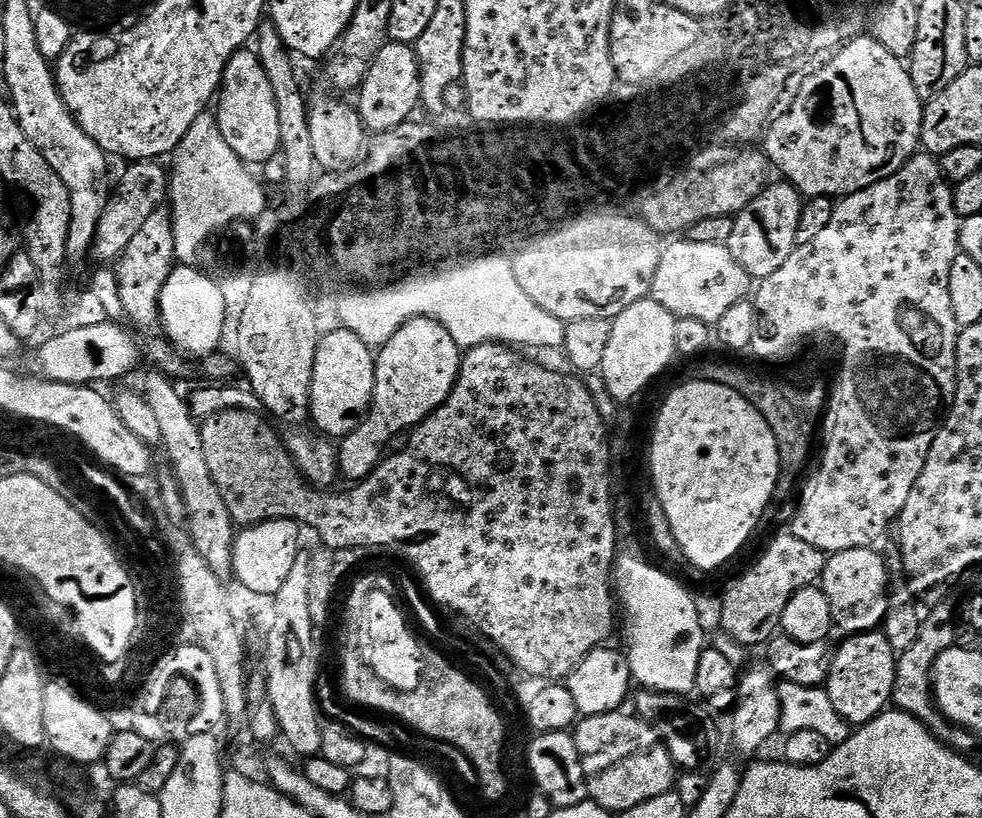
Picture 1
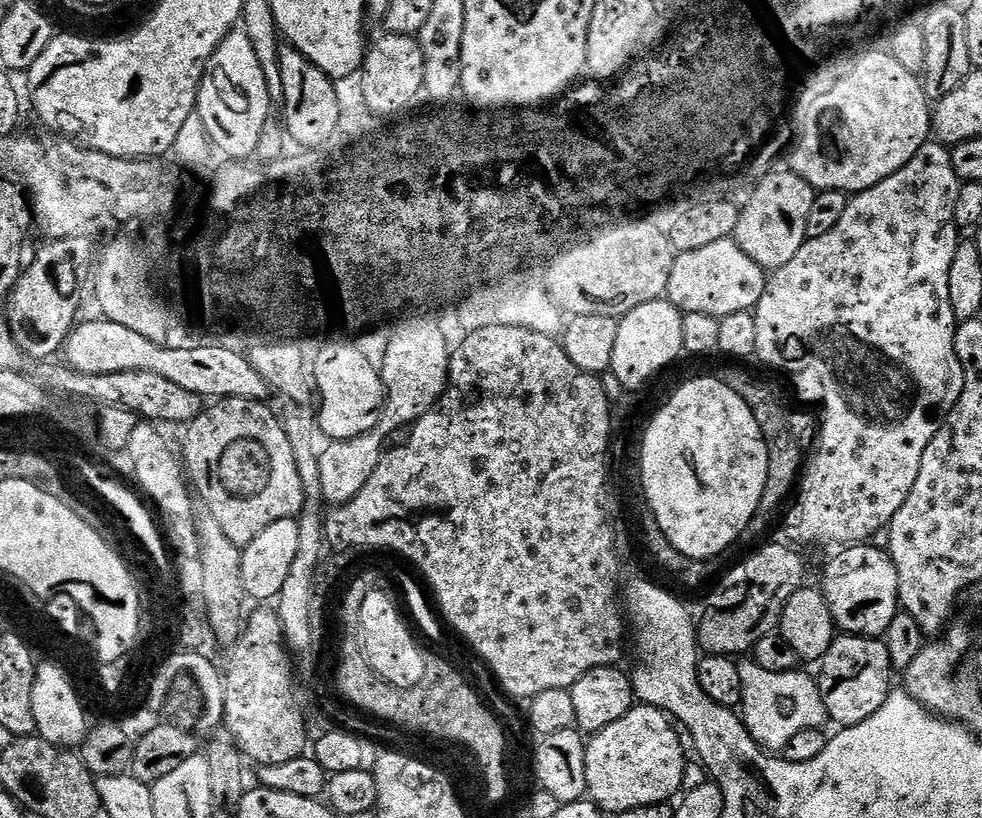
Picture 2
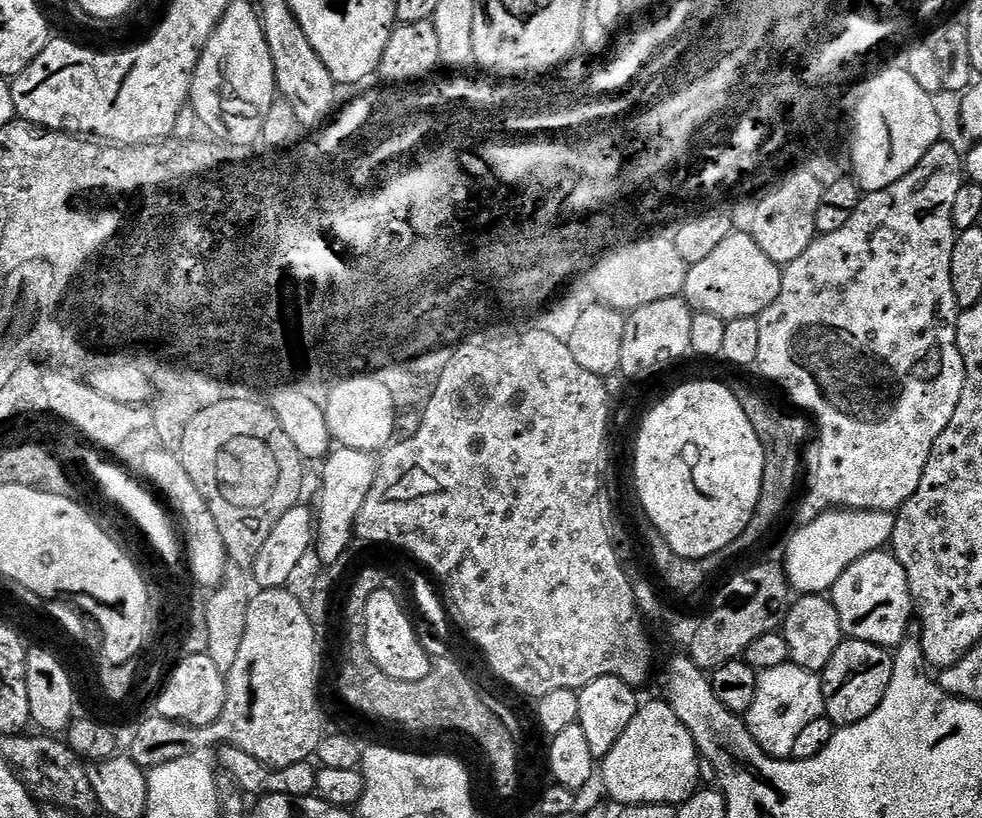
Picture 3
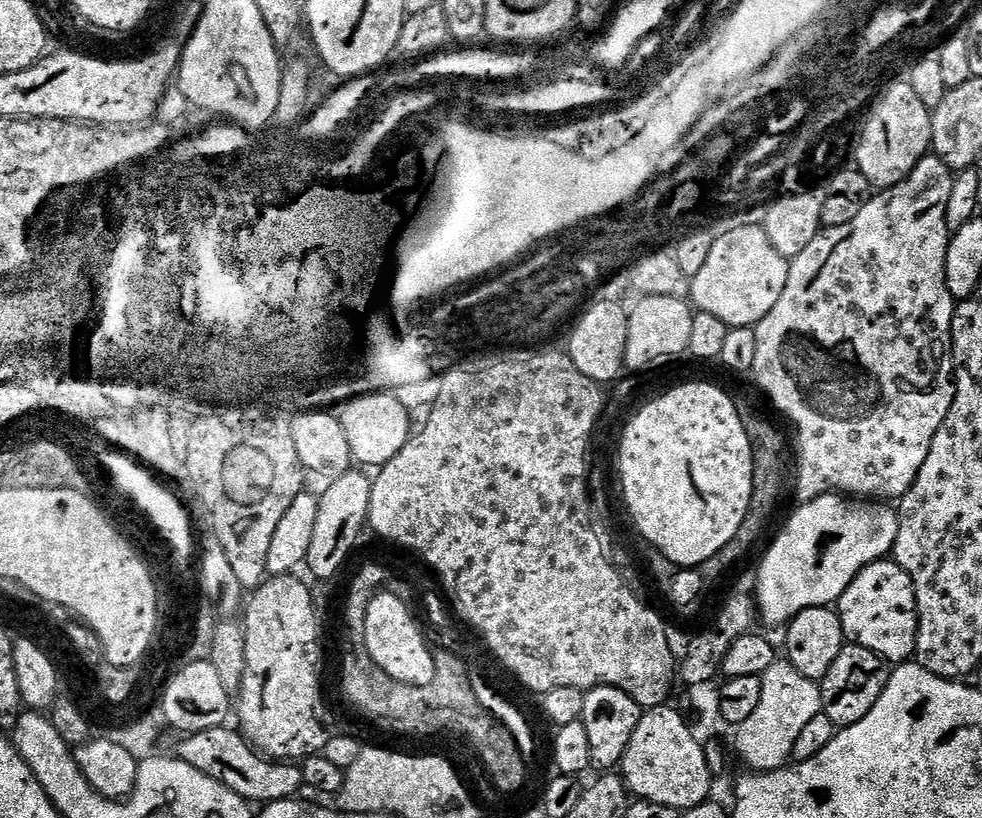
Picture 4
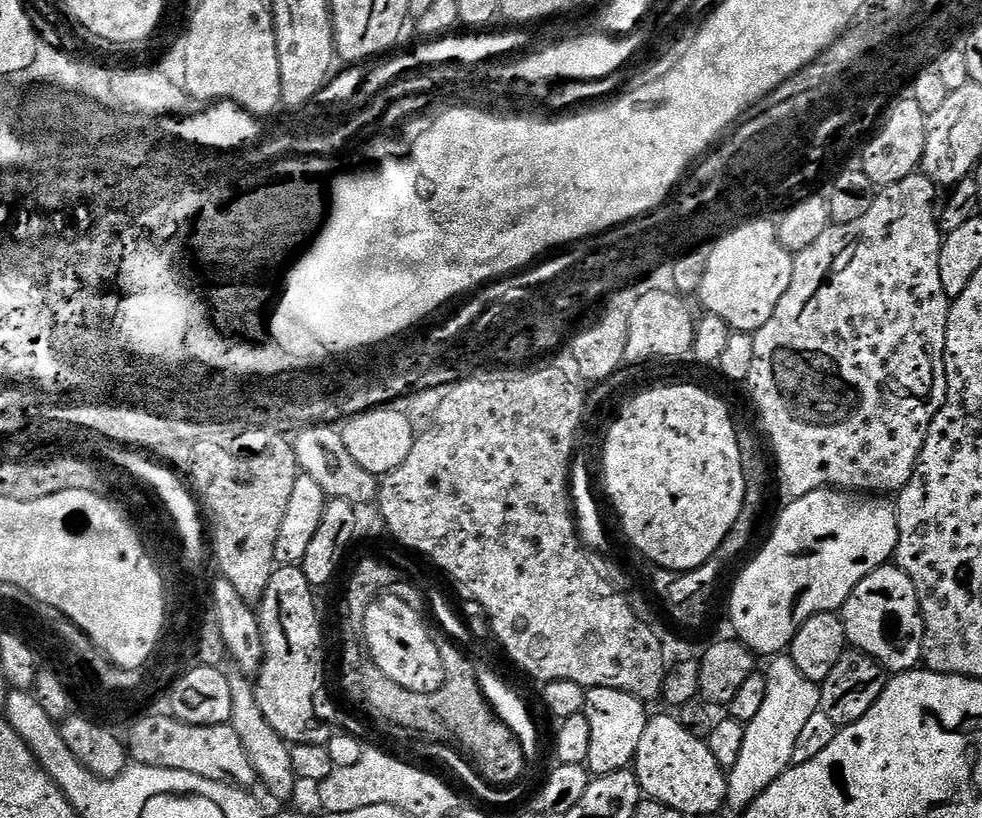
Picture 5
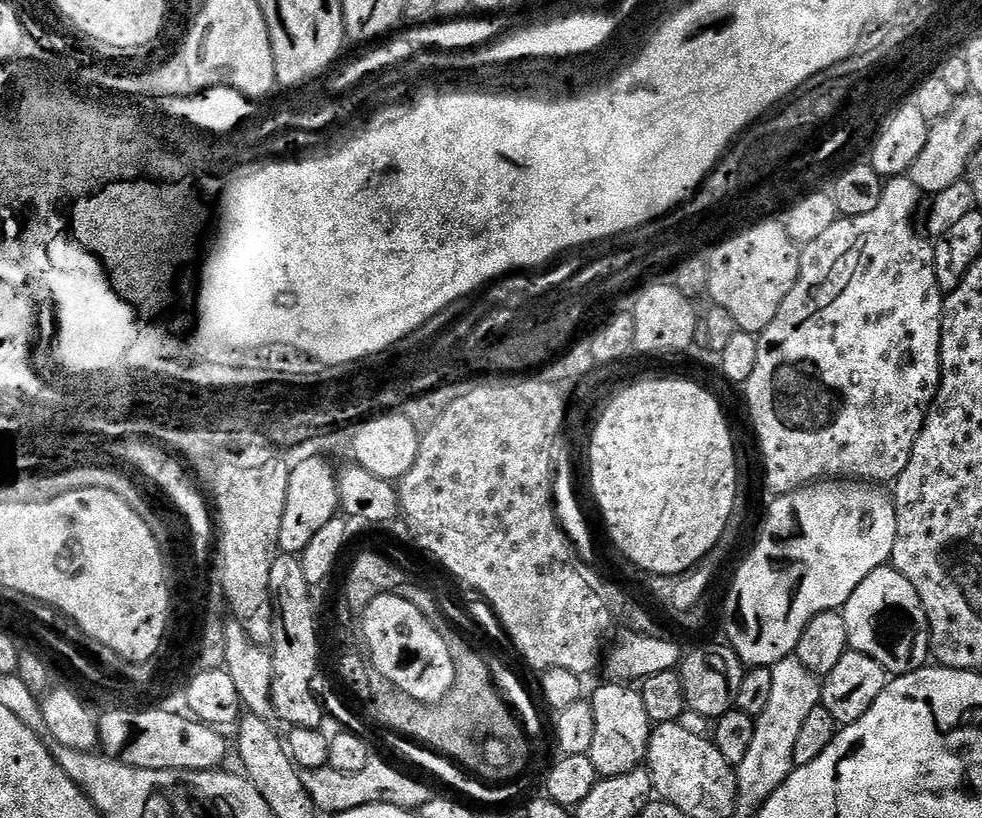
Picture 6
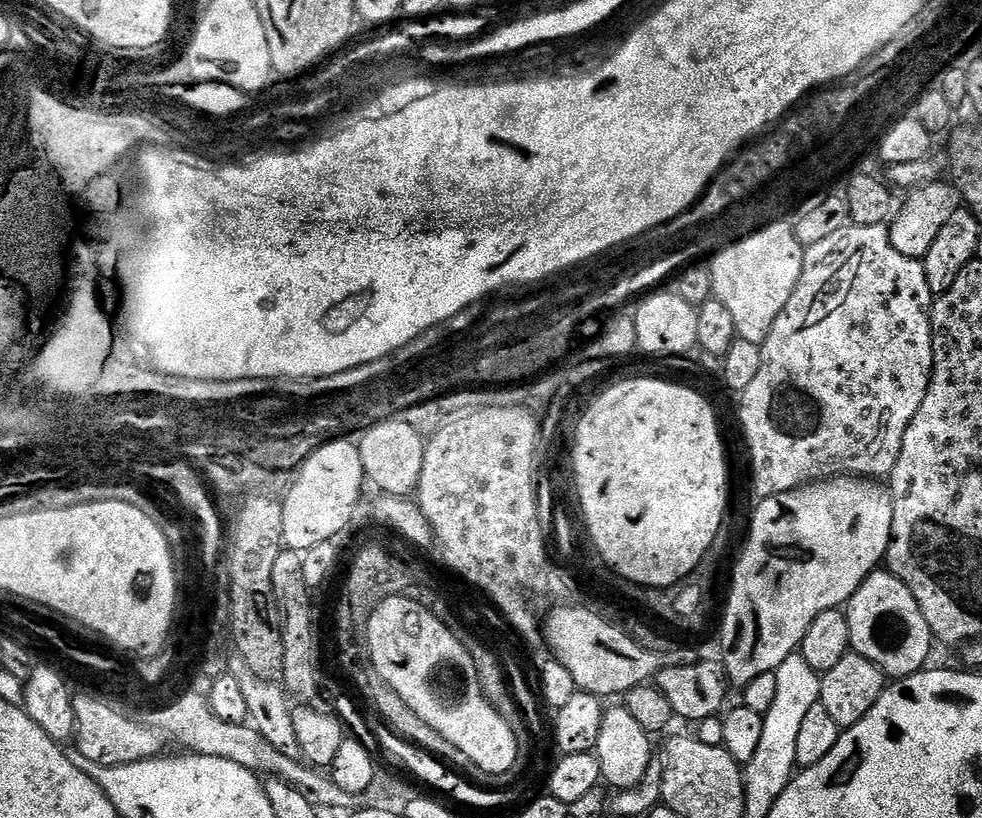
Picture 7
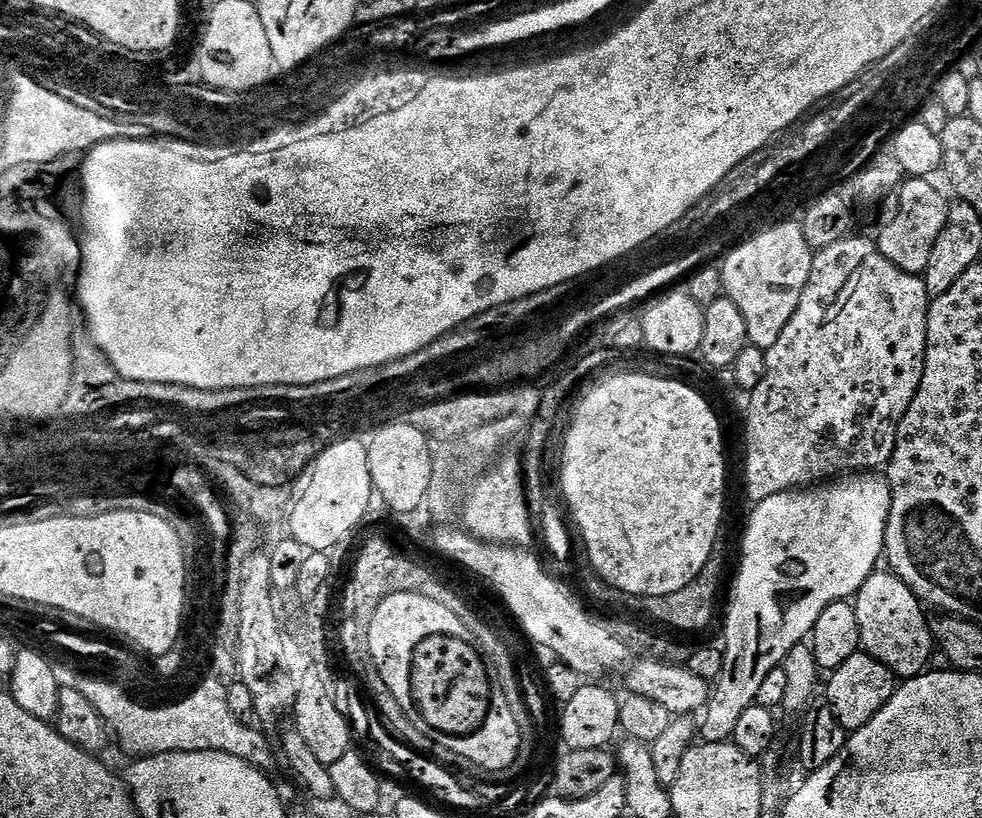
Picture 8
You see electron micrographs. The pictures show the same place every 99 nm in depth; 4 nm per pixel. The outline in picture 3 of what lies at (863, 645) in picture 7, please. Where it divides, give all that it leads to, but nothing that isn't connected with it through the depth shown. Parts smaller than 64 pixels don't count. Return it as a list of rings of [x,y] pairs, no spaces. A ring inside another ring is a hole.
[[[876,551],[857,558],[833,585],[830,599],[838,610],[838,618],[847,639],[895,650],[909,635],[908,623],[914,620],[912,595],[906,570],[902,570],[891,551]]]

